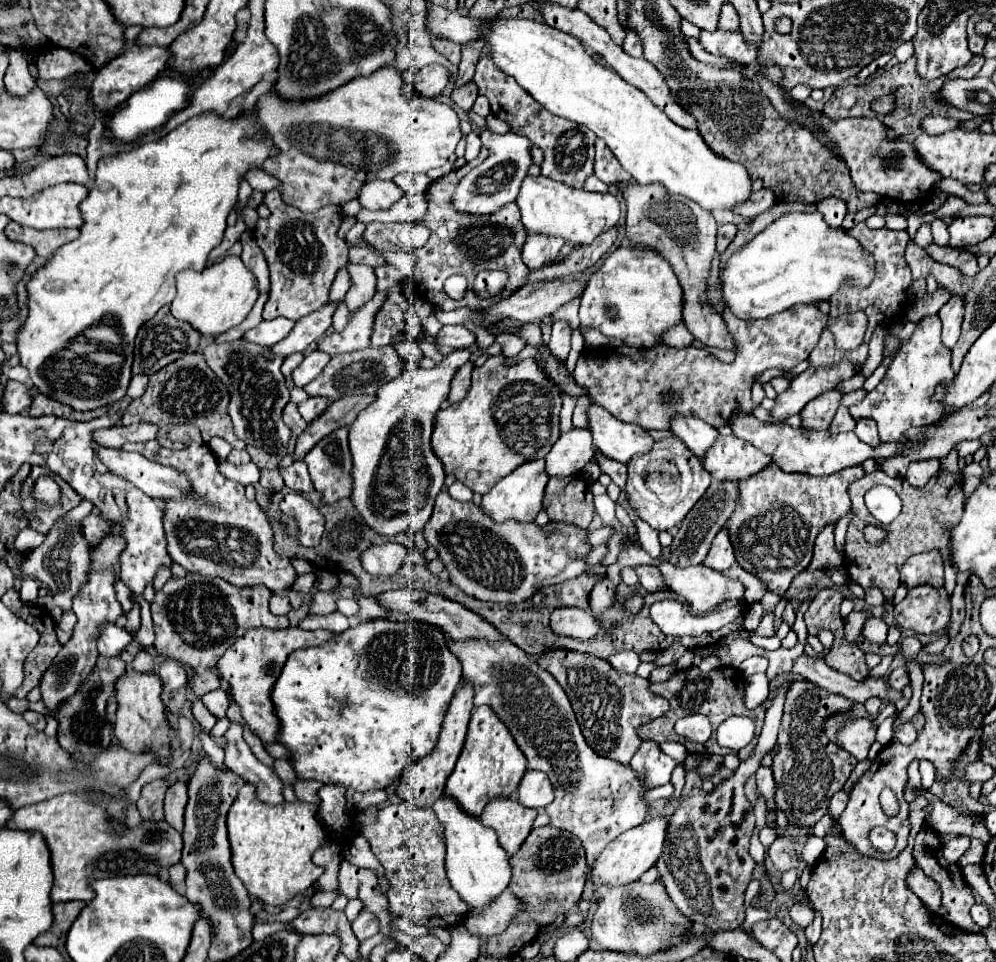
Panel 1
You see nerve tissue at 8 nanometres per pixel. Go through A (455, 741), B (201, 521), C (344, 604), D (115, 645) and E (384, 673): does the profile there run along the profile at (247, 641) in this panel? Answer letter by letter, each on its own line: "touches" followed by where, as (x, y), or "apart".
A: apart
B: apart
C: apart
D: apart
E: touches (279, 676)

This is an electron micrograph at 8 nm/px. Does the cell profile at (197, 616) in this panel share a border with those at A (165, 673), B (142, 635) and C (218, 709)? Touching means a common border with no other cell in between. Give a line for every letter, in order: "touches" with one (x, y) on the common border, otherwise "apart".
A: touches (174, 659)
B: touches (153, 626)
C: touches (209, 691)

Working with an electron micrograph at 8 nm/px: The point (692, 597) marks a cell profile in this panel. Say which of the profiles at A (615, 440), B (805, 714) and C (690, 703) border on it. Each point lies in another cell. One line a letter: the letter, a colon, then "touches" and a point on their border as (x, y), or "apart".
A: apart
B: apart
C: apart

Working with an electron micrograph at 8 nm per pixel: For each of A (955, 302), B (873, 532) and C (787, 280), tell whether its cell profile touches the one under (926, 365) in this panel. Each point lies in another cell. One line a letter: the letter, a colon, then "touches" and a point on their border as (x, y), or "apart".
A: touches (940, 333)
B: apart
C: apart

